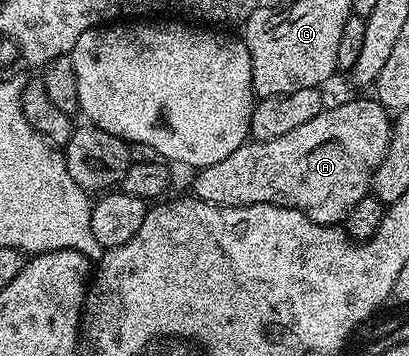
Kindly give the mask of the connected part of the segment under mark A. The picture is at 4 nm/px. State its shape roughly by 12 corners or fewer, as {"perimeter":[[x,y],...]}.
{"perimeter":[[375,97],[246,141],[192,183],[343,224],[392,140]]}

